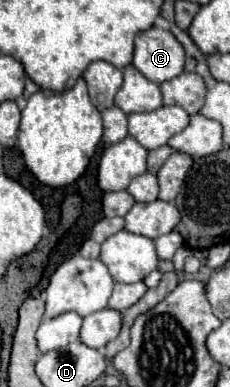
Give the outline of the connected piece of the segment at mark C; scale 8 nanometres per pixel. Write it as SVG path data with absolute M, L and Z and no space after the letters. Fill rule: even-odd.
M150 28L136 36L132 66L148 80L162 84L184 70L184 48L172 32Z

